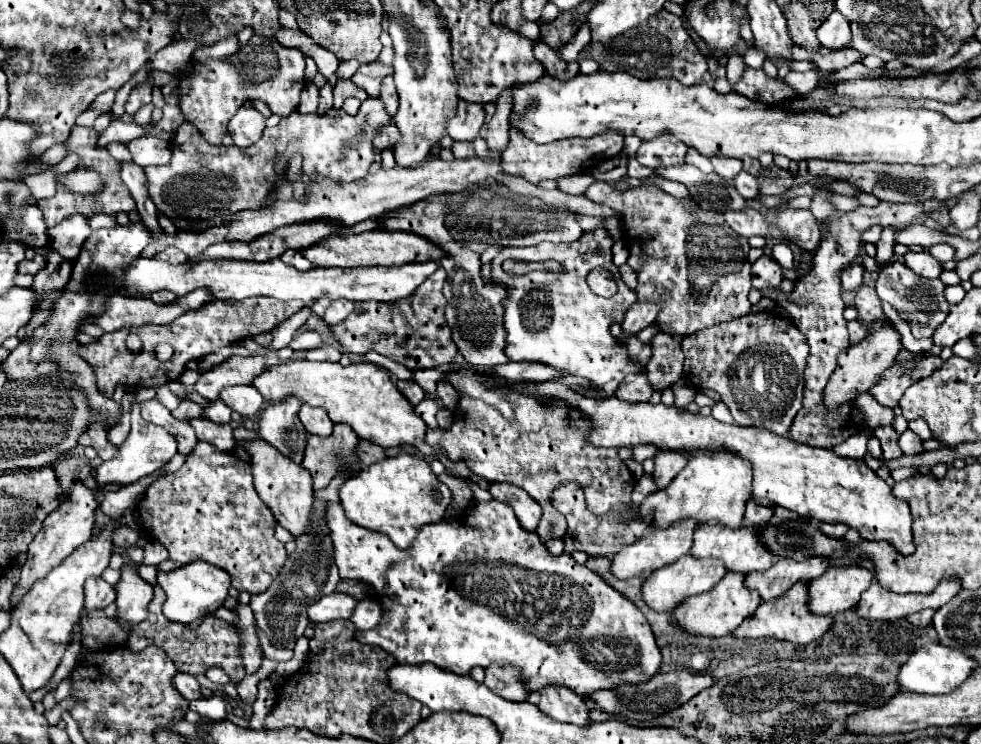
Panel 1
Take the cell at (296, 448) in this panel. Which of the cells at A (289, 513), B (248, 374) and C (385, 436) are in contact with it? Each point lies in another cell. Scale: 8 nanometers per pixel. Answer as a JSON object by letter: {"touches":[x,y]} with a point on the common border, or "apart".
{"A":{"touches":[279,451]},"B":"apart","C":{"touches":[285,398]}}

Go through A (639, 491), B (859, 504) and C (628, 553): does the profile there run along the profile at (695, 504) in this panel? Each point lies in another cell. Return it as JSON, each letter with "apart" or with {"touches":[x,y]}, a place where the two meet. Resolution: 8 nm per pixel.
{"A":{"touches":[646,496]},"B":{"touches":[739,456]},"C":{"touches":[675,523]}}

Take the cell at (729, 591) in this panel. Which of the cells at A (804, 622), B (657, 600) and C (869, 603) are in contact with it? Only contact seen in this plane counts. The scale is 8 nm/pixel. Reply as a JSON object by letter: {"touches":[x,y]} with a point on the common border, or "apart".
{"A":{"touches":[748,617]},"B":{"touches":[699,593]},"C":"apart"}

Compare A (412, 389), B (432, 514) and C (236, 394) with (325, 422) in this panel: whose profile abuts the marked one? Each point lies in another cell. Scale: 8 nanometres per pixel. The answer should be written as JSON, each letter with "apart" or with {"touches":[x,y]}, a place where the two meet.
{"A":"apart","B":"apart","C":"apart"}

